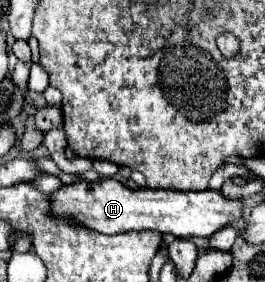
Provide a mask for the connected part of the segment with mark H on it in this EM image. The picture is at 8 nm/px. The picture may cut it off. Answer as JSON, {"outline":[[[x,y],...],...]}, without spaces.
{"outline":[[[101,179],[101,181],[81,181],[73,185],[63,185],[57,193],[51,195],[51,211],[57,217],[73,217],[75,221],[87,225],[89,229],[95,229],[105,235],[117,235],[117,233],[129,233],[129,231],[159,231],[159,233],[171,233],[175,237],[209,237],[221,227],[233,223],[241,215],[241,201],[229,201],[223,199],[217,191],[173,191],[173,189],[129,189],[117,179]]]}

